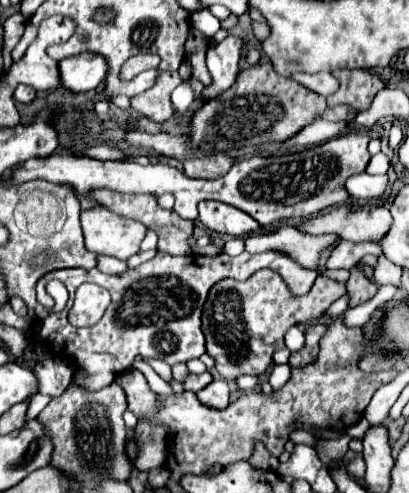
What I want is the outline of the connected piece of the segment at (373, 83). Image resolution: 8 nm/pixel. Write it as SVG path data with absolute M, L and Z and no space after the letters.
M337 70L333 72L339 78L339 90L327 96L329 106L349 104L357 112L367 110L379 90L385 88L385 82L379 76L373 76L369 70Z

